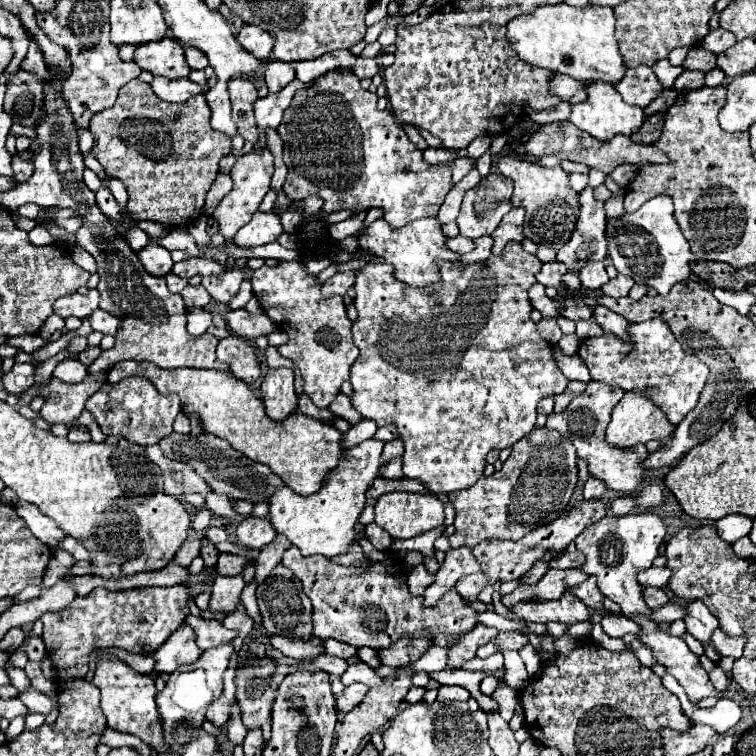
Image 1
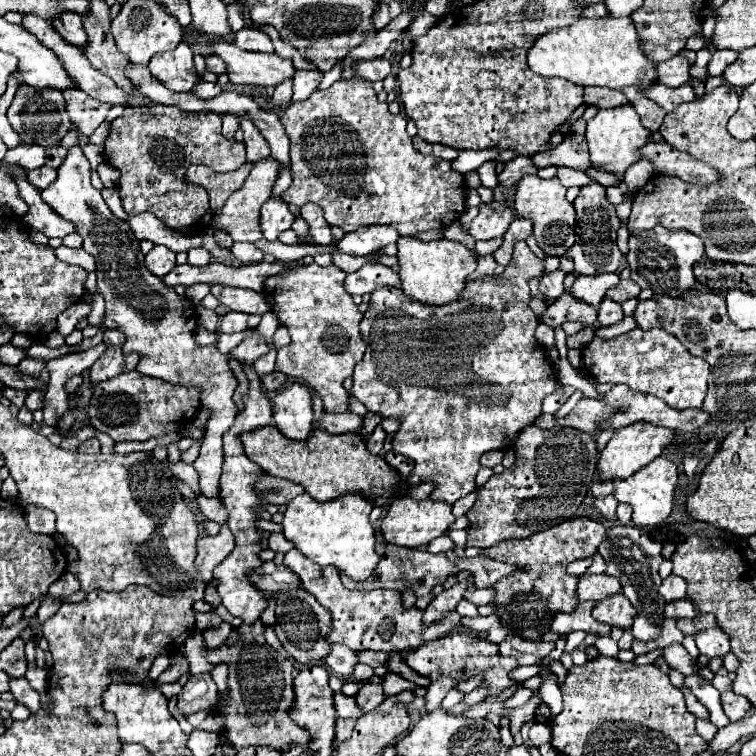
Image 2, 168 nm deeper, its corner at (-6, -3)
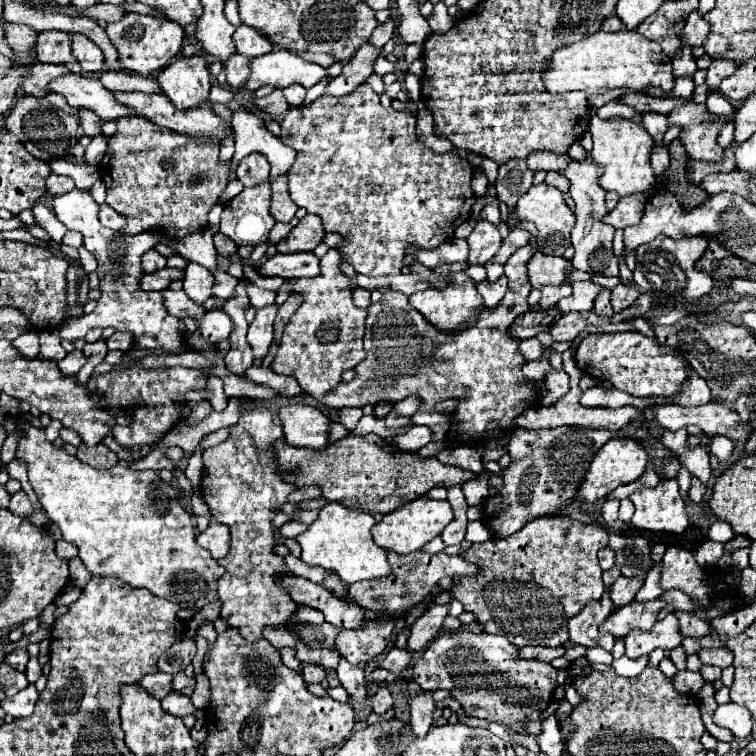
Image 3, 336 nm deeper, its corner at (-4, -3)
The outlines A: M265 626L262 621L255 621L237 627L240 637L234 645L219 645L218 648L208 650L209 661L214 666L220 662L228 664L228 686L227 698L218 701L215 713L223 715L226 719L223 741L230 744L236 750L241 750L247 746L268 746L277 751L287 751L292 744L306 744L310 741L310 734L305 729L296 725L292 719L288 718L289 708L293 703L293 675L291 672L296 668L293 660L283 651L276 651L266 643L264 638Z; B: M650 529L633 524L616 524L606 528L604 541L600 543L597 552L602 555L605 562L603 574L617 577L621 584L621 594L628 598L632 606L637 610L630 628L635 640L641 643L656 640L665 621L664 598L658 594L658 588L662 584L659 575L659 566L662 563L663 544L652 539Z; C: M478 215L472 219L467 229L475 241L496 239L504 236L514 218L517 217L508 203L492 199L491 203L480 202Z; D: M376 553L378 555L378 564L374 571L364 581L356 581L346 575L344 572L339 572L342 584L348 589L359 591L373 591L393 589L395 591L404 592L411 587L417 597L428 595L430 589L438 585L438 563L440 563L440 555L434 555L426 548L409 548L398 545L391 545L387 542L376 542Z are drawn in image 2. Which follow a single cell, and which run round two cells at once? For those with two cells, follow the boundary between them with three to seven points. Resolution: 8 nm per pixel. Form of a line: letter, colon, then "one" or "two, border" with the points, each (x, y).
A: one
B: one
C: one
D: one

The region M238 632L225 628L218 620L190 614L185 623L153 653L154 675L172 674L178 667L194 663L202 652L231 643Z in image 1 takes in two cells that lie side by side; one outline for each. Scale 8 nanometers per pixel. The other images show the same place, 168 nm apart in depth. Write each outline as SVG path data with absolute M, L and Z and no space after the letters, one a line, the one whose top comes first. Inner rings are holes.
M190 614L185 623L194 630L196 645L202 652L221 644L231 643L238 634L234 629L225 628L218 620L196 617Z
M182 623L170 638L153 653L154 675L172 674L178 667L194 663L202 654L196 645L194 630Z

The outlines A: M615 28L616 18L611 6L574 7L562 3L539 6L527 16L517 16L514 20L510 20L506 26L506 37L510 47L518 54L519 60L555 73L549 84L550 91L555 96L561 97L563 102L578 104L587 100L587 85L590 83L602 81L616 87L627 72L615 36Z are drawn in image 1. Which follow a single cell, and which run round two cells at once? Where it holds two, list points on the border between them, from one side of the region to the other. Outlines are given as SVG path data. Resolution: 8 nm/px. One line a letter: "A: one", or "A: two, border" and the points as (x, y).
A: two, border (555, 73), (569, 75), (587, 84)

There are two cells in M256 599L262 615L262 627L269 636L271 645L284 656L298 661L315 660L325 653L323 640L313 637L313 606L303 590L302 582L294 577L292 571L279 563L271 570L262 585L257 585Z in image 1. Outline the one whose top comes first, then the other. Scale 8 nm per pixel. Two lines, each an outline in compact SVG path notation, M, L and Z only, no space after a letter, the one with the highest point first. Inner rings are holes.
M279 563L271 570L262 585L257 585L256 599L262 615L262 627L269 636L283 636L309 640L313 637L313 606L303 590L302 582L292 571Z
M268 636L271 645L282 652L284 656L295 658L298 661L315 660L325 653L323 640L318 637L310 637L309 640L297 640L283 636Z

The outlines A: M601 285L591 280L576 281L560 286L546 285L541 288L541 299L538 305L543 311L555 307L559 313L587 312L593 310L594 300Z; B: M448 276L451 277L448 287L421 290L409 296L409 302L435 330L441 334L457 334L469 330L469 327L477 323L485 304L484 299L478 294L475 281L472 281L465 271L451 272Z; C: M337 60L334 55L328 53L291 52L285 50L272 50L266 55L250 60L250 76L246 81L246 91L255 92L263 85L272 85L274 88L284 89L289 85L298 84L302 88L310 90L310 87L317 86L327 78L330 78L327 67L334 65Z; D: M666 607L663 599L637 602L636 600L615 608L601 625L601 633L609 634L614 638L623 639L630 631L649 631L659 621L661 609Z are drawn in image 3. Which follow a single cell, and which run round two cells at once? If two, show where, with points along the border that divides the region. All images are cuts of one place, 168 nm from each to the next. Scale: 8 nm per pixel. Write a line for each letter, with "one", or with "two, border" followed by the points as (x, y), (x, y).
A: two, border (571, 284), (570, 293), (563, 297), (555, 306)
B: one
C: two, border (295, 53), (311, 61), (326, 68)
D: one

